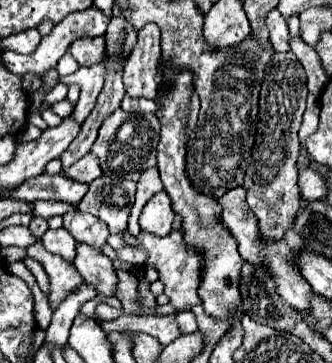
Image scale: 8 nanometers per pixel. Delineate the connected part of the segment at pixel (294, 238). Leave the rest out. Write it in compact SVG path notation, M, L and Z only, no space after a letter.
M233 188L227 194L223 194L219 198L221 206L223 206L223 222L225 226L233 232L233 236L239 242L239 254L243 256L243 260L247 260L249 264L253 264L255 268L263 268L263 272L267 272L267 276L271 276L271 280L275 280L275 292L287 300L293 308L299 310L307 310L309 308L309 298L311 298L311 286L303 280L303 276L297 272L291 254L295 254L295 250L305 248L301 236L295 230L287 230L283 234L283 238L279 240L263 240L263 236L259 236L259 224L255 220L255 214L249 212L247 208L247 194L245 188Z

